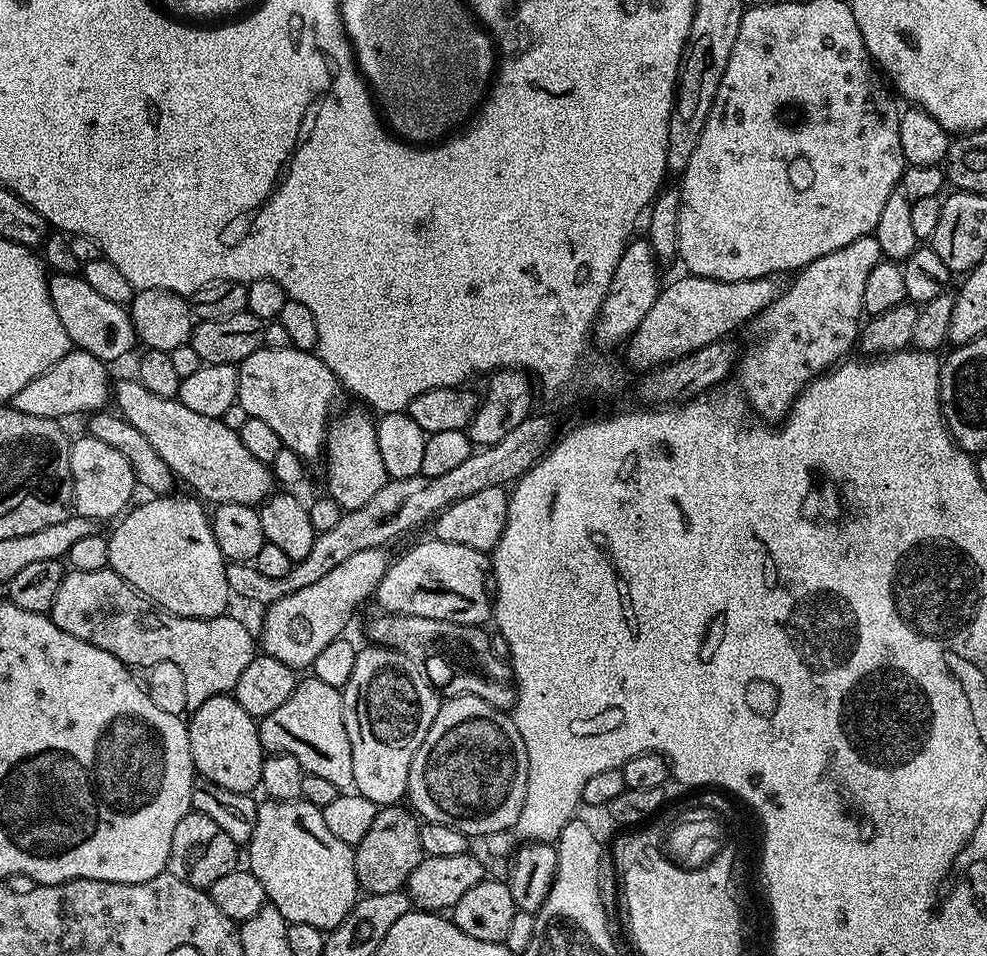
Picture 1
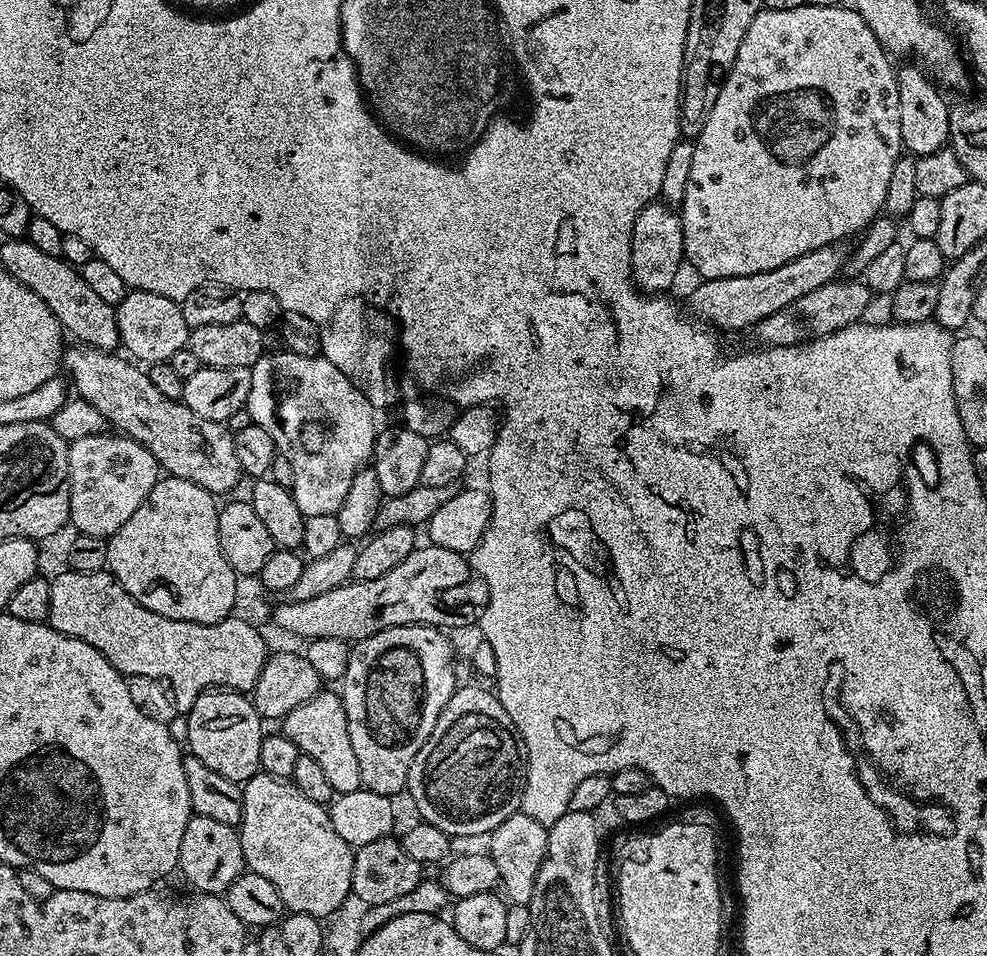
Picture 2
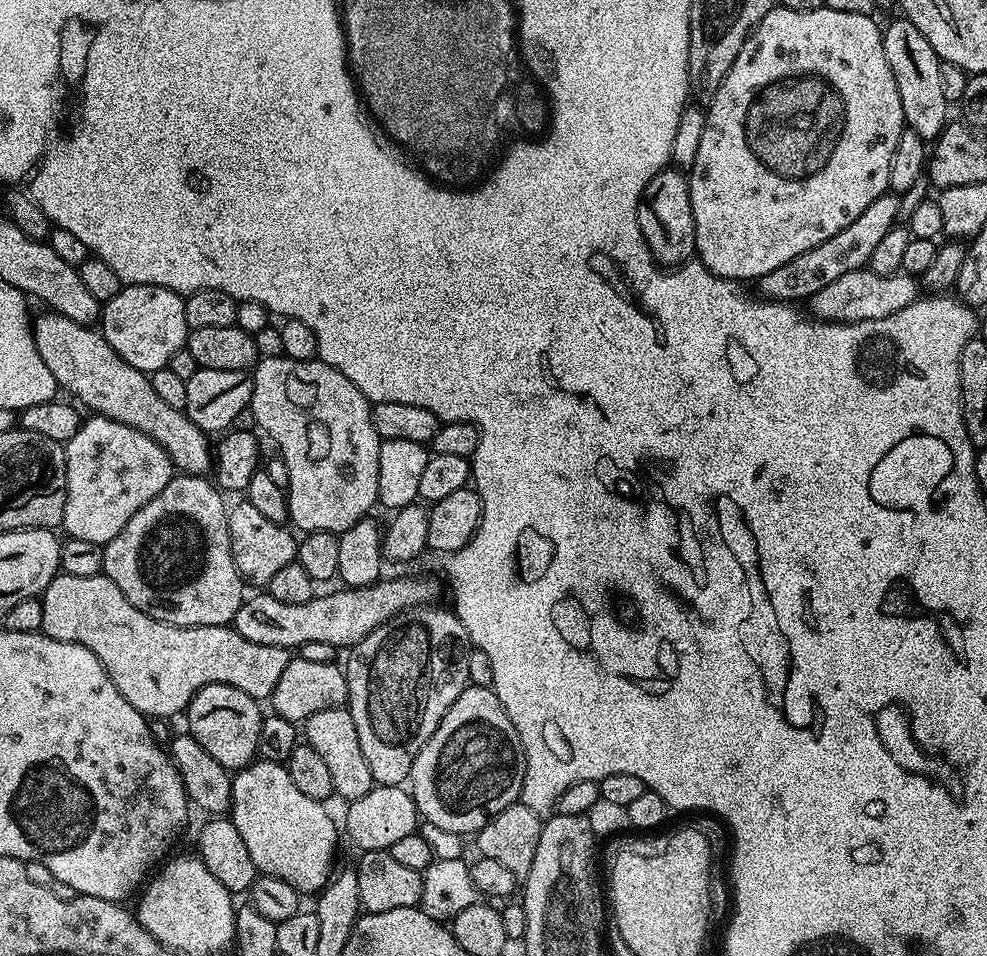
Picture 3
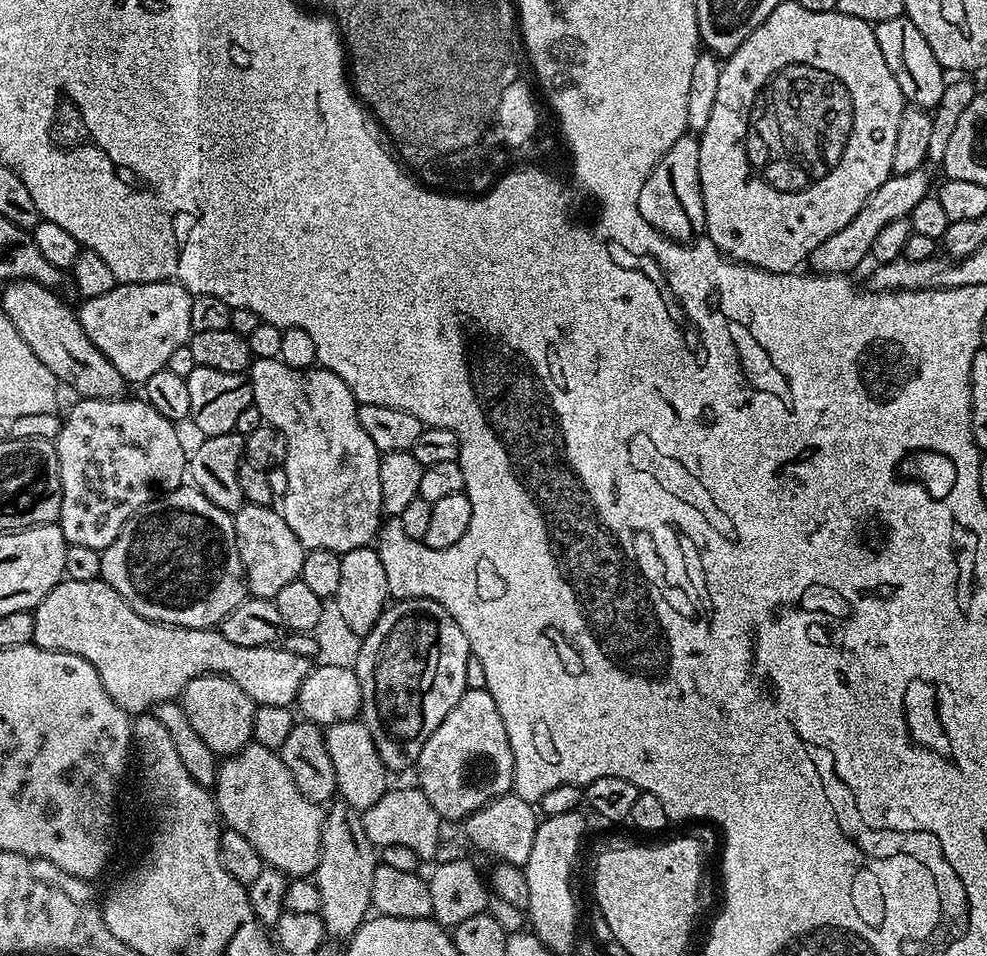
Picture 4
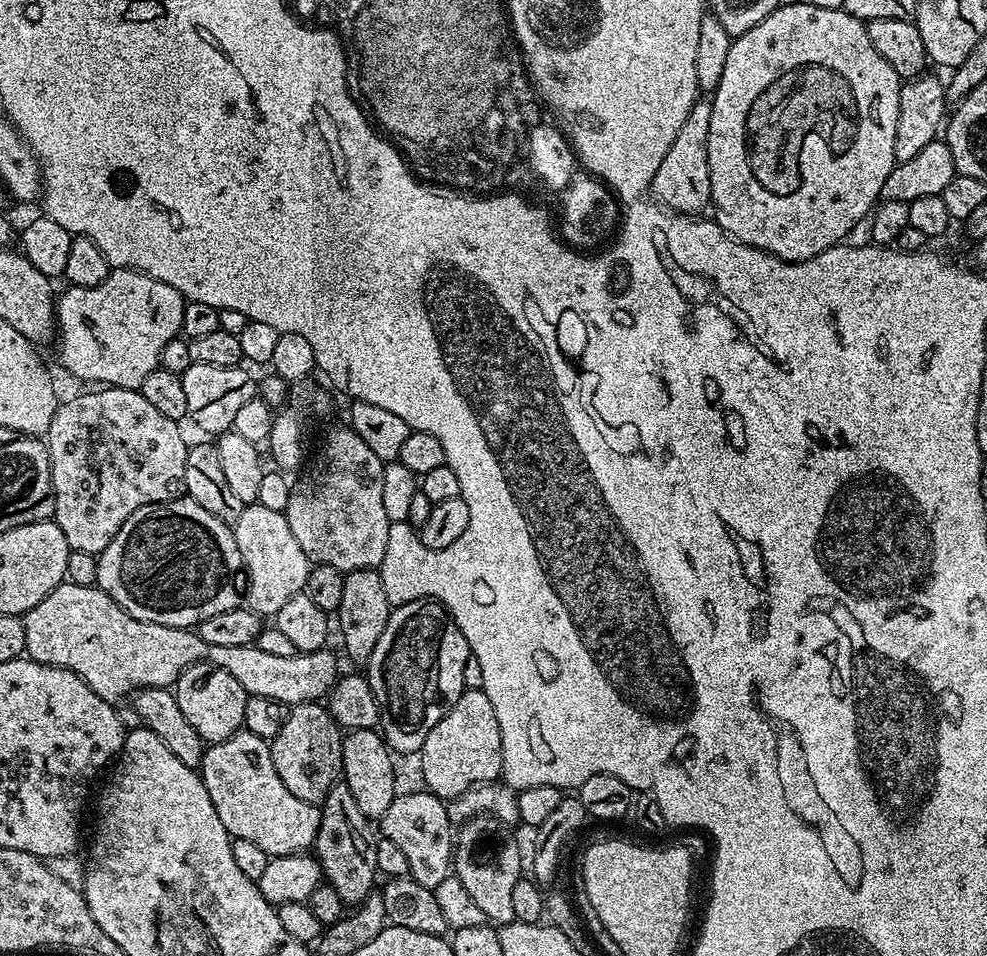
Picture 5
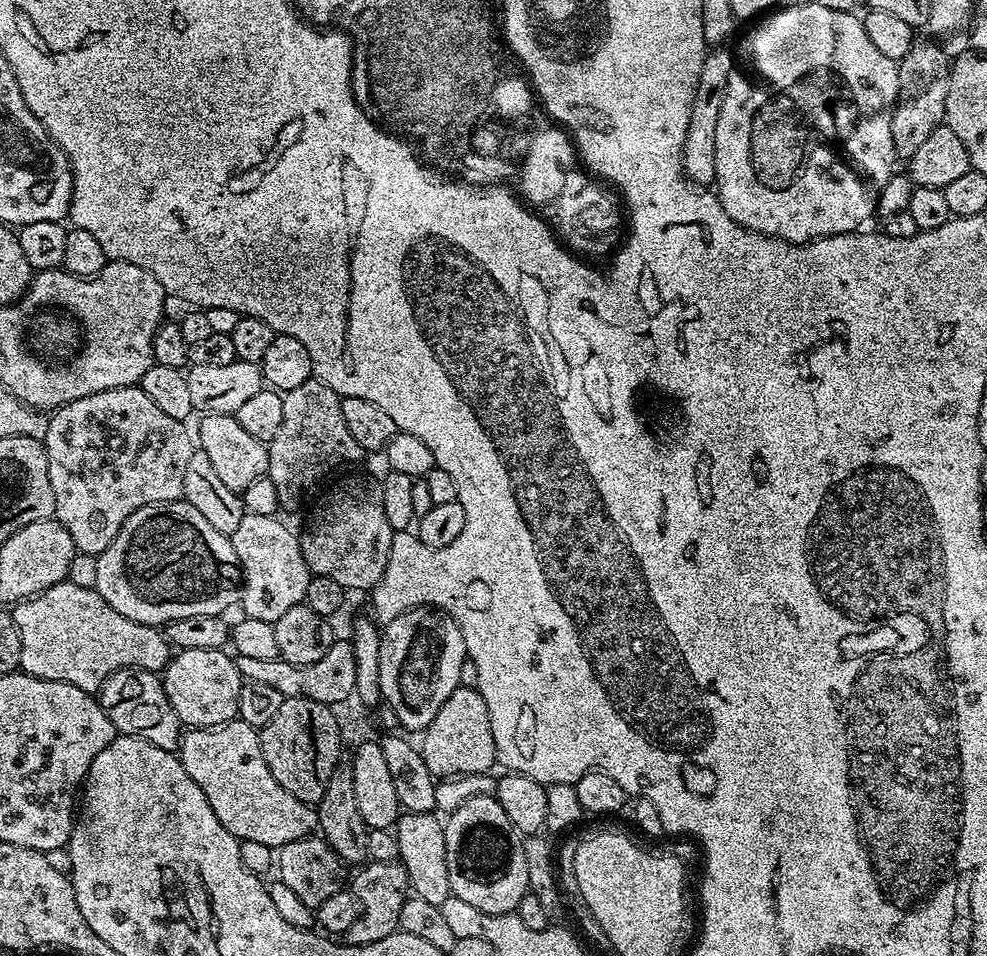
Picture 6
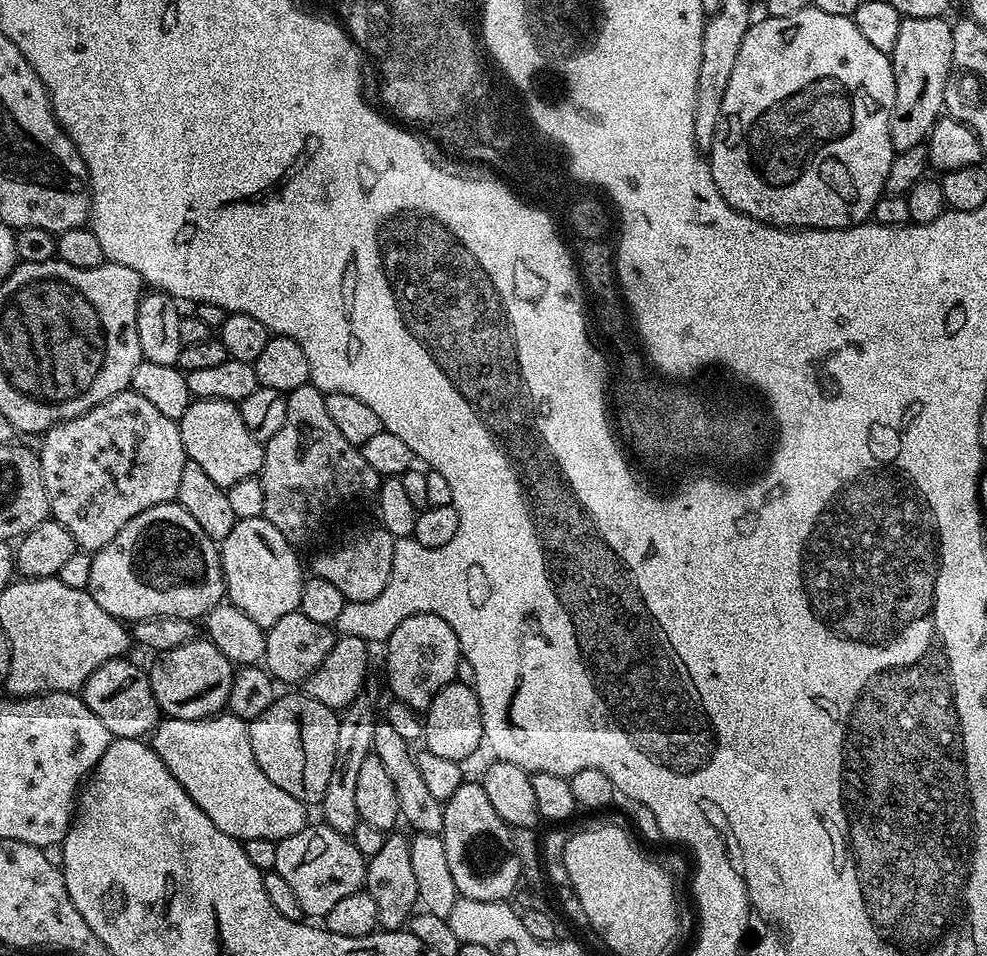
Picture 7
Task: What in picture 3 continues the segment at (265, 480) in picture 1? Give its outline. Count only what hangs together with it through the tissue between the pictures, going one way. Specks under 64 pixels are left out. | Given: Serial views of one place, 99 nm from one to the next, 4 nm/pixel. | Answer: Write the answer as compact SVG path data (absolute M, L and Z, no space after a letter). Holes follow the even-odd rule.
M51 310L41 311L40 317L32 320L32 337L42 362L54 374L57 385L77 396L75 399L89 413L105 416L114 422L122 422L131 428L142 430L158 446L166 450L173 465L189 476L204 476L213 467L214 448L209 437L188 417L187 412L168 405L158 398L151 379L134 366L130 366L106 342L95 327L70 322Z

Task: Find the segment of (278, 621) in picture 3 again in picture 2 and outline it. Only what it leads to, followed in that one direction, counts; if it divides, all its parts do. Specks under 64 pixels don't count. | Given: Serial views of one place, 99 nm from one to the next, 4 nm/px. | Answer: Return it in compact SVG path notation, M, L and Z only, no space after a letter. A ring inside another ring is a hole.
M435 542L417 546L409 556L394 570L382 574L373 580L356 580L347 582L330 590L328 593L318 594L308 601L287 601L275 605L274 622L284 632L292 636L304 636L305 641L318 638L338 638L355 642L364 640L367 636L373 636L383 630L392 628L396 624L430 624L433 628L449 630L448 628L464 628L477 621L478 609L486 602L486 589L483 581L474 576L469 559L454 550L442 550Z

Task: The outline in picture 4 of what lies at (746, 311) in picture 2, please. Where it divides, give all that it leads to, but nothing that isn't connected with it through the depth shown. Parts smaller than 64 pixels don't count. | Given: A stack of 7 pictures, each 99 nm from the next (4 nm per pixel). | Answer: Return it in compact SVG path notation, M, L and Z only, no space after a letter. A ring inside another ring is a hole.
M923 167L918 170L910 170L906 174L889 176L886 182L882 182L882 186L878 186L878 190L874 190L874 194L870 194L870 198L866 198L866 206L862 206L862 210L858 210L858 214L851 222L842 226L842 230L838 230L838 234L830 234L830 238L826 238L826 242L822 242L822 246L814 246L814 250L806 261L807 267L816 274L829 276L852 274L852 271L864 259L867 261L871 257L874 238L878 238L881 230L888 223L894 222L894 218L908 218L914 210L914 206L918 206L918 202L922 202L922 198L929 196L933 184L931 178L928 177L928 171L927 167Z

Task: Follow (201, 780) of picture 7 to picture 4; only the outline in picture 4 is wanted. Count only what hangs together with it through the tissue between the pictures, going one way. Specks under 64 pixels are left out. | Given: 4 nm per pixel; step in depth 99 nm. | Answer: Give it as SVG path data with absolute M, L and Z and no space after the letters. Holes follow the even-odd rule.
M249 742L241 752L235 752L217 767L214 795L221 821L238 830L258 850L269 869L276 869L288 878L308 878L315 873L325 809L300 793L277 753Z

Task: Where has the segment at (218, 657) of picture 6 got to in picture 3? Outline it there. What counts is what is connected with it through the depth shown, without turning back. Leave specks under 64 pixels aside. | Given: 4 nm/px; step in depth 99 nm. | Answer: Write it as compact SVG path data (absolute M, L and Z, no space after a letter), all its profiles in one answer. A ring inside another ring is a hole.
M207 684L196 691L196 697L188 703L187 731L213 758L229 770L239 770L253 763L258 756L258 730L262 713L261 705L250 694L225 684Z

